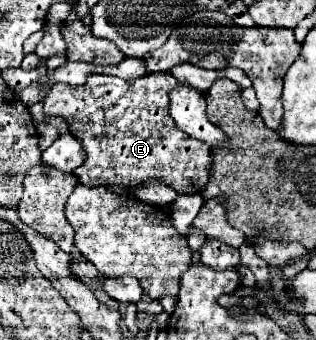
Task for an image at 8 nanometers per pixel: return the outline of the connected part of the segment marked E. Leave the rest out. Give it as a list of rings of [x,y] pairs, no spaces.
[[[90,73],[88,81],[80,87],[74,85],[52,85],[44,99],[44,111],[56,113],[68,121],[70,133],[80,139],[82,149],[86,153],[84,163],[74,171],[80,183],[88,187],[96,185],[120,185],[126,193],[134,193],[136,187],[148,185],[152,181],[166,183],[178,195],[200,193],[210,177],[212,155],[206,143],[186,137],[170,119],[170,91],[178,85],[178,81],[170,73],[150,73],[136,81],[124,81],[114,75]]]

